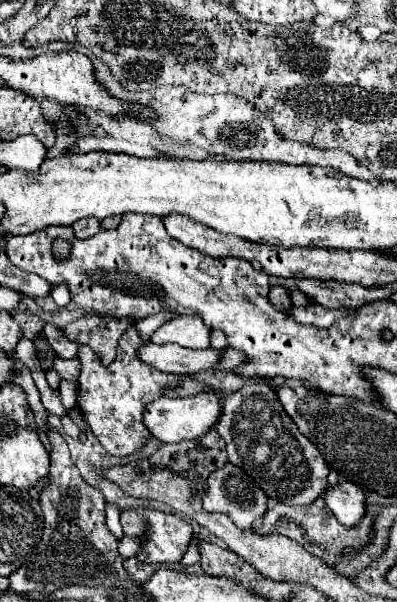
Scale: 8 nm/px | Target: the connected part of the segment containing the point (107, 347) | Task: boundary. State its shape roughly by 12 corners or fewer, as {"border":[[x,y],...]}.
{"border":[[91,313],[61,327],[77,345],[91,347],[103,365],[117,355],[125,319]]}

